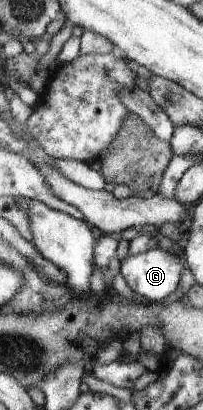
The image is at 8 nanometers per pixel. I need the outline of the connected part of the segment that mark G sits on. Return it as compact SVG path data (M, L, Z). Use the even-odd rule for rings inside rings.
M150 249L139 255L124 255L121 273L128 287L142 298L161 302L174 292L184 269L173 250Z

